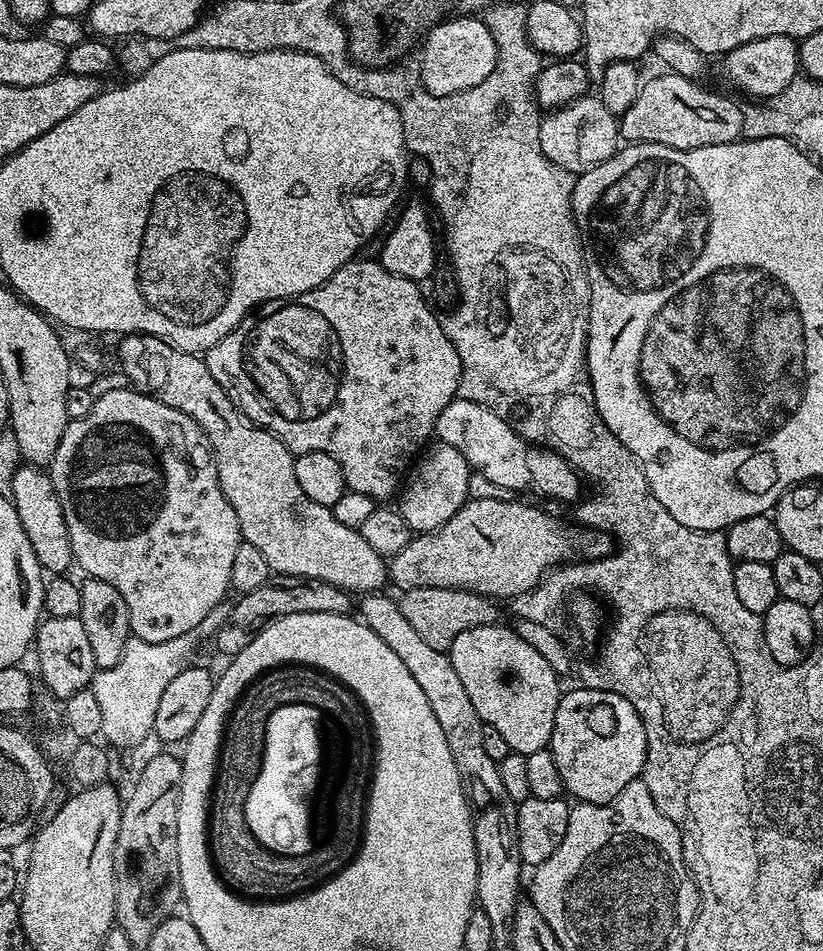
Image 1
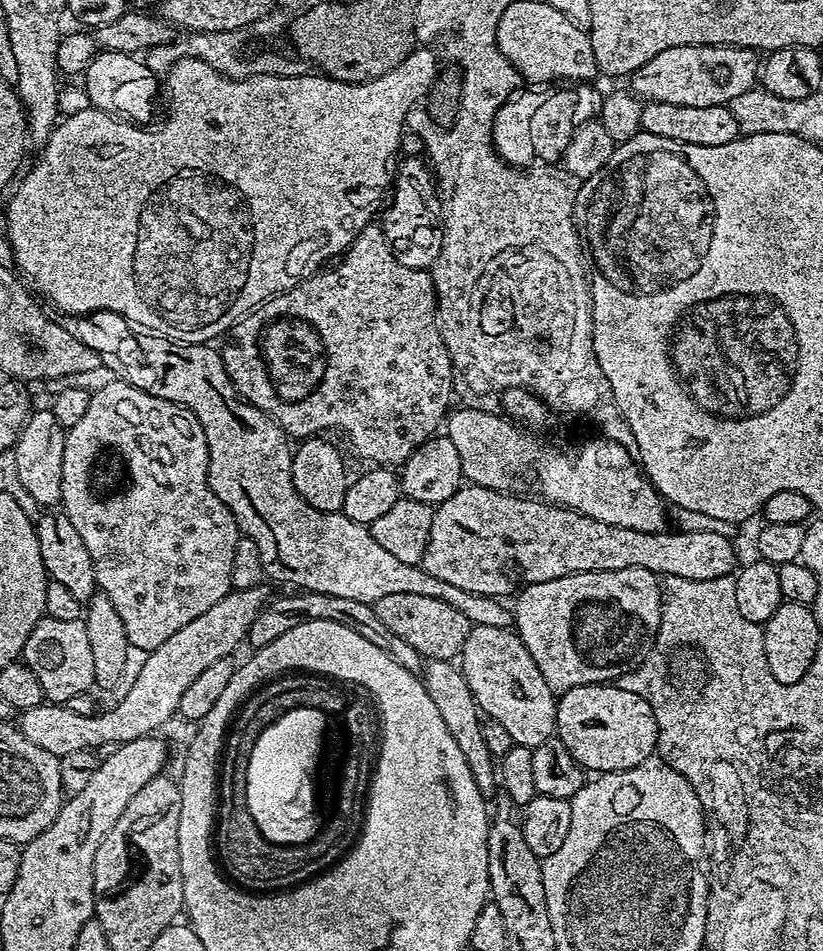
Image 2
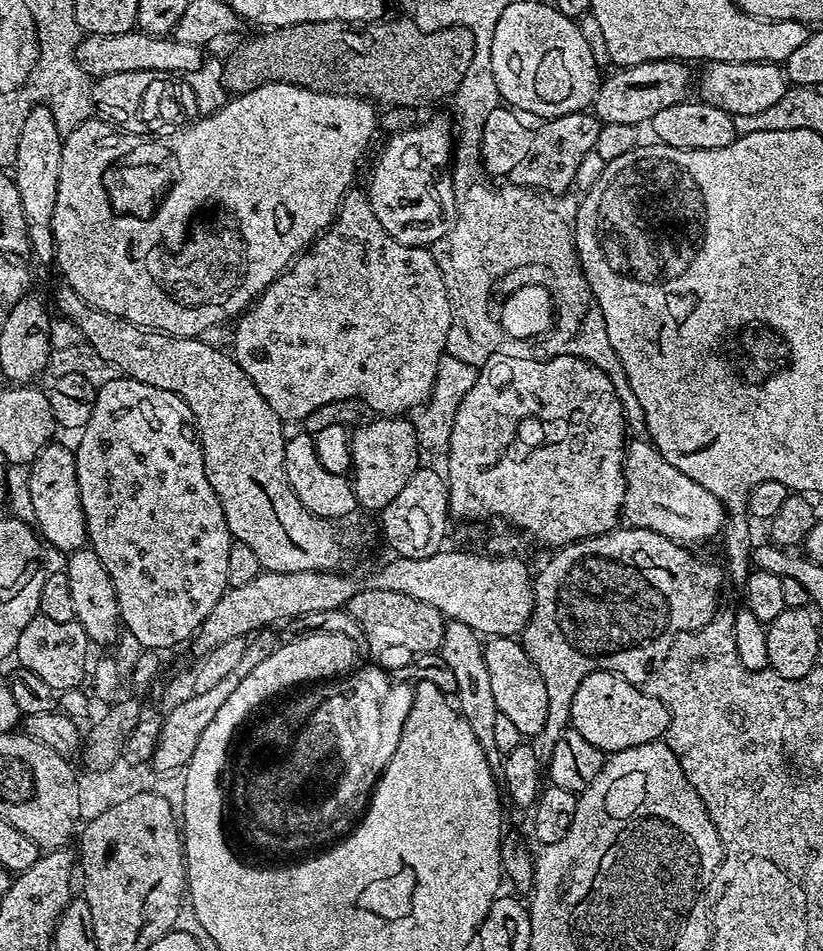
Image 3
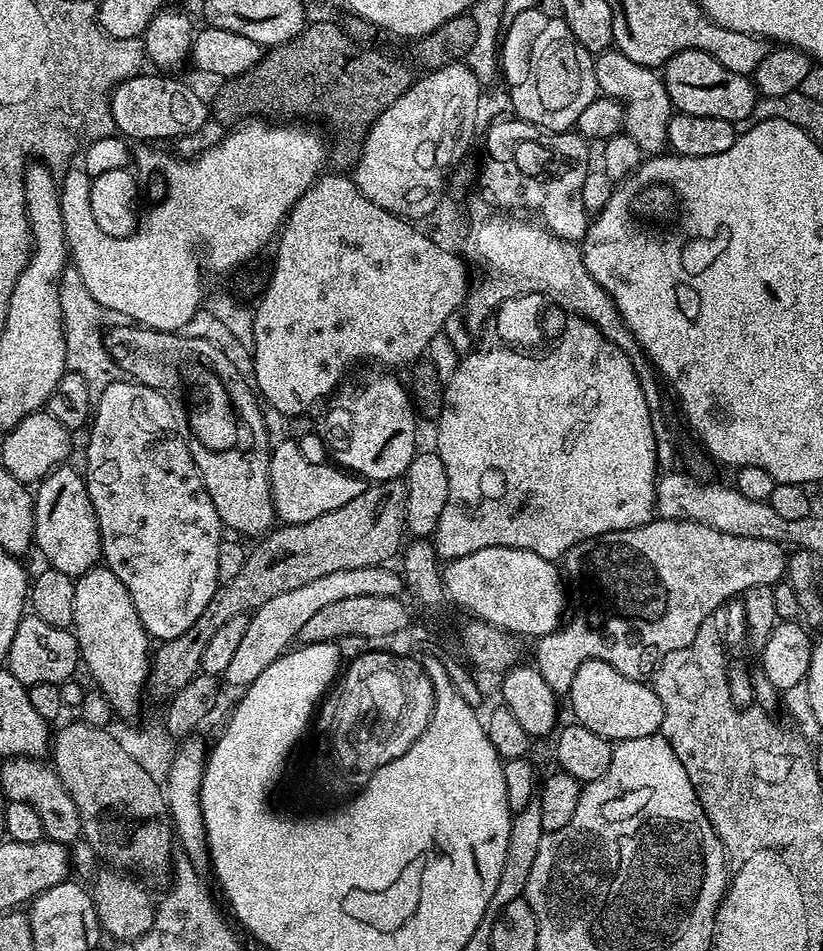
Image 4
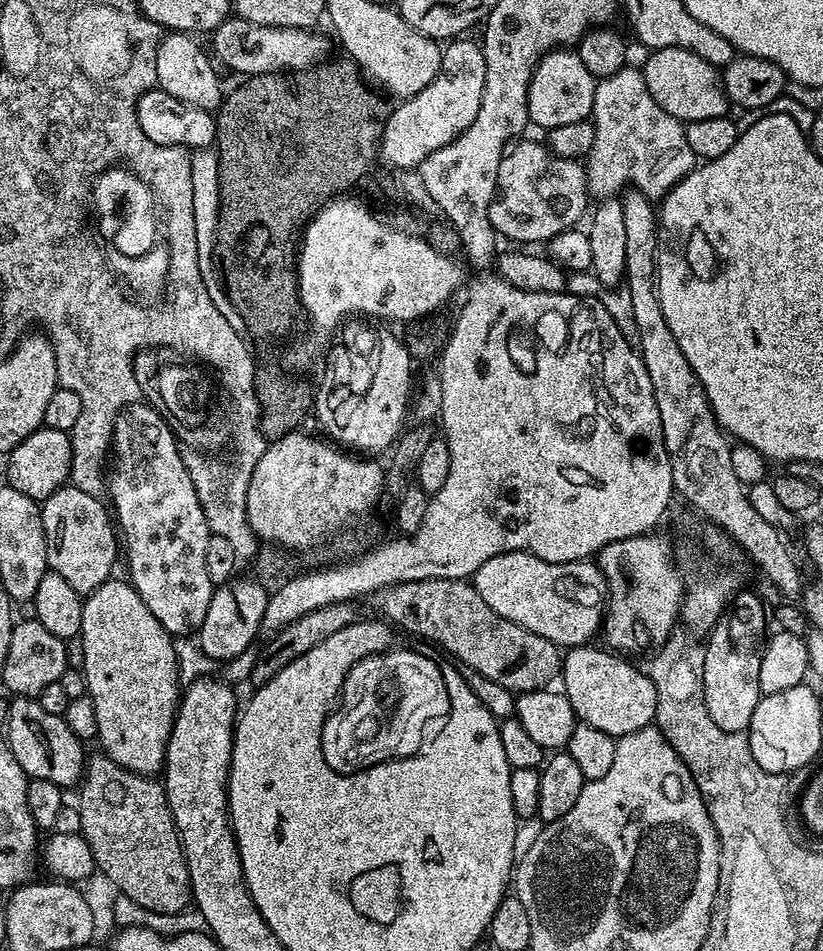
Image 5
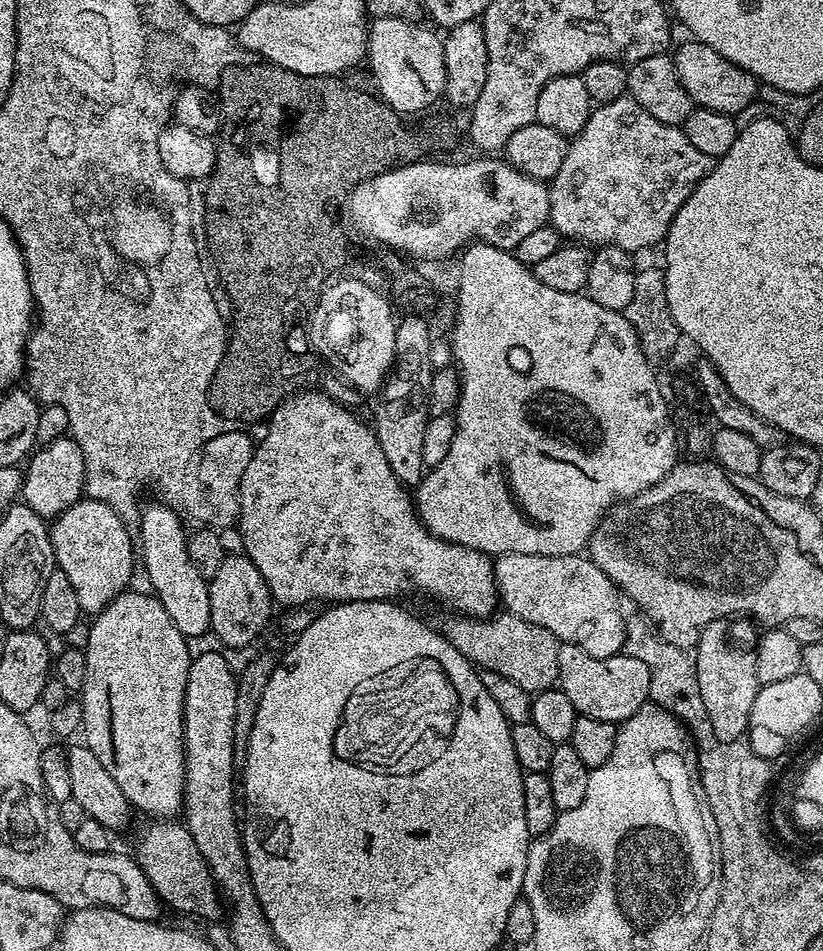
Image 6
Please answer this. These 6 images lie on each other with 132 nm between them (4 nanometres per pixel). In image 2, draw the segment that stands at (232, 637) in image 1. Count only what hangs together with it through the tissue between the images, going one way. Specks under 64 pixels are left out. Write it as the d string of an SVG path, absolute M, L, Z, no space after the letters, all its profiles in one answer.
M296 590L293 593L293 596L280 596L277 600L269 599L265 603L248 631L246 644L247 647L250 646L249 649L255 650L270 646L274 638L282 638L282 634L286 634L286 630L294 630L296 624L304 624L307 620L325 620L326 622L338 622L338 626L346 626L354 630L354 634L362 634L366 642L371 642L372 645L378 646L378 650L390 654L390 658L394 658L398 666L417 674L423 673L426 663L424 657L418 654L418 650L414 650L414 646L410 646L410 642L398 638L398 634L382 626L382 618L378 618L373 605L366 602L353 602L350 598L334 598L330 594L318 594L317 592Z

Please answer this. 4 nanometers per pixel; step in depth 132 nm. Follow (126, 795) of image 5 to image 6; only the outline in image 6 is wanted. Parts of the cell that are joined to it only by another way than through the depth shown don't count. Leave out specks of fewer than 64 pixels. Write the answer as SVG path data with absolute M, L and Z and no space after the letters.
M152 822L138 836L135 859L146 874L150 886L160 895L161 905L173 908L184 916L201 916L204 920L221 919L222 897L216 879L210 874L194 838L180 822Z

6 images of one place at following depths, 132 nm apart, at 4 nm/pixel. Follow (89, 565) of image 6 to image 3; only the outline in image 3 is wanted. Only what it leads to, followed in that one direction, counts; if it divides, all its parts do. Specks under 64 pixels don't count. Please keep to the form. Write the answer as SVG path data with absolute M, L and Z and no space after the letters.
M59 442L50 443L32 461L29 472L30 495L36 520L34 524L43 543L53 544L63 554L71 554L85 547L88 544L88 527L82 510L82 498L78 494L75 451Z

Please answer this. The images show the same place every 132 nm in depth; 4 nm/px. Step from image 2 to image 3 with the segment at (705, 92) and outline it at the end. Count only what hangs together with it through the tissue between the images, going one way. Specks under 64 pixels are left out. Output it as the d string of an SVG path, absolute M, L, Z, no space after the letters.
M655 60L638 66L613 71L613 76L605 75L596 92L594 115L601 125L624 123L637 126L647 125L666 106L685 103L689 99L688 87L693 87L694 72L682 60Z

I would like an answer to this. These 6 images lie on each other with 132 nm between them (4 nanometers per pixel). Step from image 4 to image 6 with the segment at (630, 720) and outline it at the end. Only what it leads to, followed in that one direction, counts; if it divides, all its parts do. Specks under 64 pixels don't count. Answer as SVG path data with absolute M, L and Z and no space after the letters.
M561 643L557 660L558 687L570 698L581 716L602 718L602 722L619 725L629 720L642 705L649 703L650 670L636 657L626 655L594 658L577 644Z

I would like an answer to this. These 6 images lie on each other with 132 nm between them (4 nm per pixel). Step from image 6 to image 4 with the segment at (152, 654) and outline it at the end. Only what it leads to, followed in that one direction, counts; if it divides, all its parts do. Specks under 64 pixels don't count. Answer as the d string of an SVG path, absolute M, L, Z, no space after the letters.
M97 566L86 574L75 577L74 618L72 628L80 647L80 658L85 659L93 674L95 687L110 702L113 713L121 721L131 721L131 716L140 712L140 703L146 700L146 685L150 661L150 637L142 626L142 618L138 618L138 610L134 610L134 601L130 598L130 590L118 582L115 574L107 566Z

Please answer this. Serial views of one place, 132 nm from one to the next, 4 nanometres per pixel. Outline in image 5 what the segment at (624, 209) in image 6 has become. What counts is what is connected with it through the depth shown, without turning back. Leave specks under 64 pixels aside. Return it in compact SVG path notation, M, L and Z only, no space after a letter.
M625 66L616 74L597 79L590 117L594 130L594 146L586 157L586 173L588 190L596 198L616 198L629 186L637 188L650 201L656 202L668 189L686 178L697 167L698 157L690 150L690 142L686 142L685 125L678 118L666 114L654 98L650 98L650 90L646 90L643 71L639 67Z

